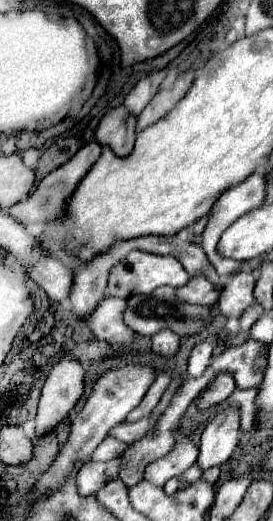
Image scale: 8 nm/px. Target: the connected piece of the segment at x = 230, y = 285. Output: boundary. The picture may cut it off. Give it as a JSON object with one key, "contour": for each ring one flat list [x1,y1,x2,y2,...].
{"contour":[[237,272,225,282,223,296,219,300,219,310,225,318,239,318,247,308,255,304,255,282,257,276,253,272]]}

